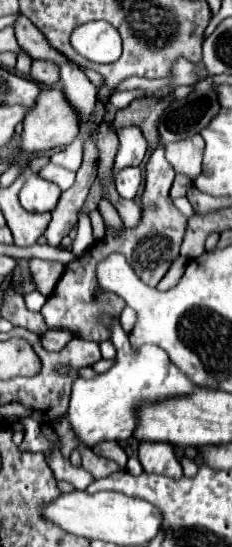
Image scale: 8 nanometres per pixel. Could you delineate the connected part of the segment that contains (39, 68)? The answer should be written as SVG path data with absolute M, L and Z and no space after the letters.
M33 60L31 78L39 84L55 86L59 82L59 68L55 68L55 64L49 64L49 62L43 62L43 60Z

